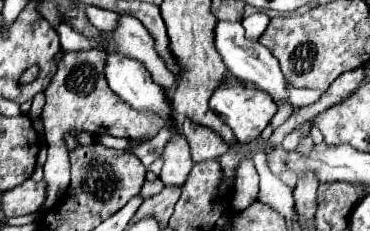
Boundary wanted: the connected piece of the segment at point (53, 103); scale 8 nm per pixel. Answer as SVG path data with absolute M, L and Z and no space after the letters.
M90 49L90 51L76 51L76 53L64 53L62 61L58 63L58 71L54 73L50 85L46 87L46 105L42 109L44 119L44 137L48 143L48 159L44 163L44 181L46 181L46 201L42 205L44 211L52 209L58 201L58 195L66 191L70 183L70 165L66 163L66 145L64 145L64 133L72 131L90 131L92 135L114 135L114 137L126 137L126 139L152 139L160 127L164 127L164 121L157 113L152 111L136 111L130 105L126 105L118 95L114 95L106 77L102 75L106 67L106 53L102 49Z

